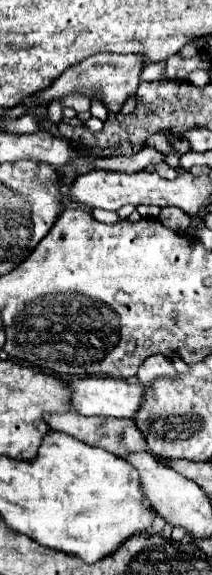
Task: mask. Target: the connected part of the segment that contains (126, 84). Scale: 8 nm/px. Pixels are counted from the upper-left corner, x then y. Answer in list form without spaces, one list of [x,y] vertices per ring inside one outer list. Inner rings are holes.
[[[109,52],[95,54],[93,58],[87,58],[85,62],[79,62],[77,66],[71,66],[69,70],[65,70],[65,74],[61,74],[61,78],[57,78],[57,82],[53,82],[47,90],[37,94],[37,98],[49,102],[73,92],[85,92],[91,98],[99,98],[109,112],[119,112],[125,100],[137,94],[143,66],[145,62],[143,62],[143,56],[139,54],[109,54]]]

